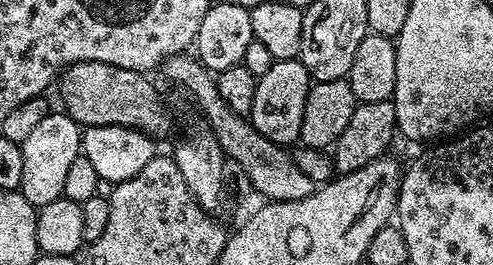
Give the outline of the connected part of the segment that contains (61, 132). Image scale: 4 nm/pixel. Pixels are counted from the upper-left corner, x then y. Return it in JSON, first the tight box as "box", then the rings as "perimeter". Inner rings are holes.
{"box":[19,110,81,209],"perimeter":[[[63,110],[49,111],[46,118],[30,135],[26,142],[20,145],[22,150],[22,182],[19,186],[20,193],[36,209],[46,206],[50,202],[61,199],[66,186],[66,173],[74,158],[81,156],[81,125],[76,123],[73,116]]]}

